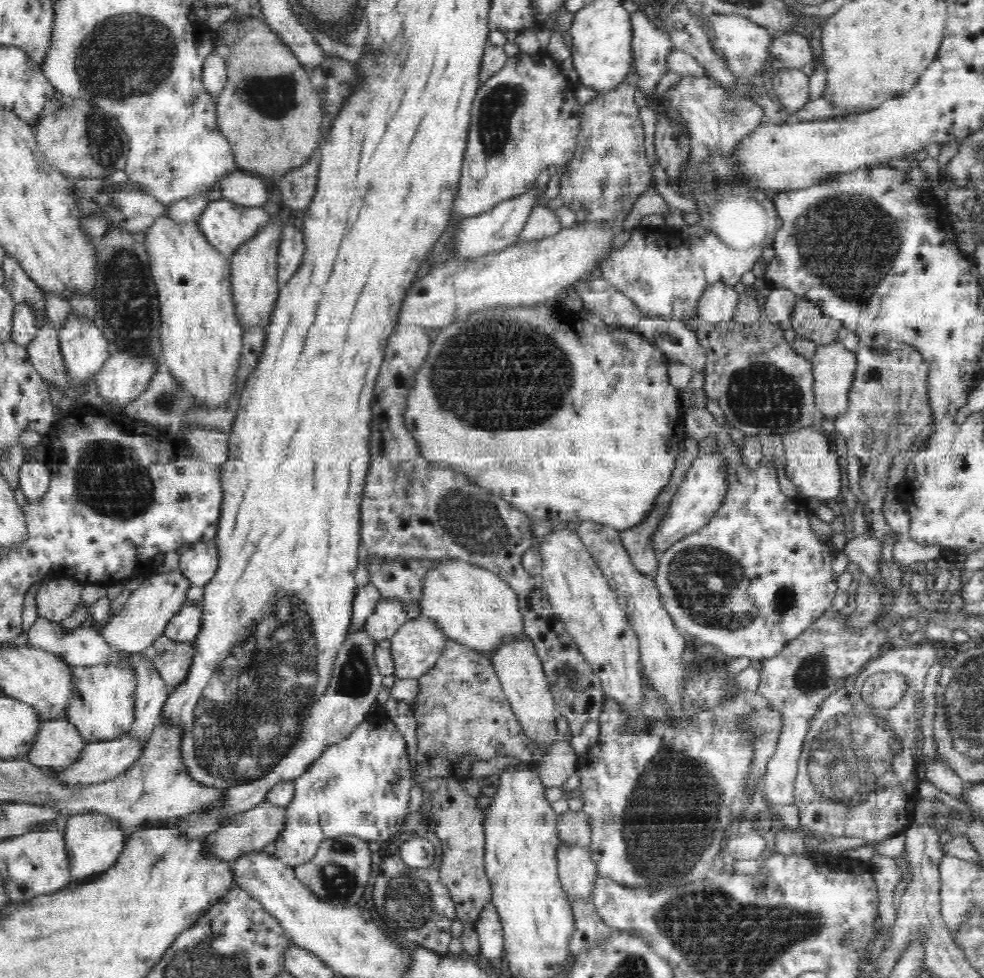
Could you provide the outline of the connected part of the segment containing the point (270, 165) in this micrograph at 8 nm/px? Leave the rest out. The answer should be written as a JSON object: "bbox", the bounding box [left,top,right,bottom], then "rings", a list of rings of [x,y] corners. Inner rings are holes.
{"bbox":[215,11,322,179],"rings":[[[233,11],[232,16],[228,16],[228,20],[222,22],[217,30],[221,42],[229,46],[227,81],[215,96],[217,127],[231,144],[239,170],[271,179],[272,174],[299,167],[305,160],[318,154],[322,116],[317,90],[312,86],[309,71],[262,16]]]}

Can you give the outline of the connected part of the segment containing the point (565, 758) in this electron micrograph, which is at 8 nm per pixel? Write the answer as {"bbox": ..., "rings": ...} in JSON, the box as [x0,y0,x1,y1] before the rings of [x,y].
{"bbox":[536,738,575,787],"rings":[[[558,738],[552,741],[546,754],[537,762],[536,771],[545,787],[560,787],[571,774],[575,775],[575,754],[570,743]]]}

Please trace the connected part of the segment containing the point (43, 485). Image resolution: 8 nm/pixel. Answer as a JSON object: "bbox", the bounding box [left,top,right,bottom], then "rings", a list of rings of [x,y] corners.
{"bbox":[19,450,48,499],"rings":[[[28,450],[24,456],[24,463],[19,470],[19,486],[27,499],[35,499],[44,496],[48,490],[48,468],[40,466],[38,460],[34,460],[34,450]]]}

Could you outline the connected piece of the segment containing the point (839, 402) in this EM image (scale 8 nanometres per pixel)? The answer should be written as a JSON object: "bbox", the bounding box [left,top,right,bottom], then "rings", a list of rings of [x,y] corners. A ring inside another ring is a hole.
{"bbox":[811,339,858,420],"rings":[[[836,339],[820,343],[811,362],[814,368],[816,405],[820,411],[820,418],[835,420],[838,415],[845,414],[850,406],[851,391],[855,388],[858,371],[858,353],[848,350],[844,341]]]}

